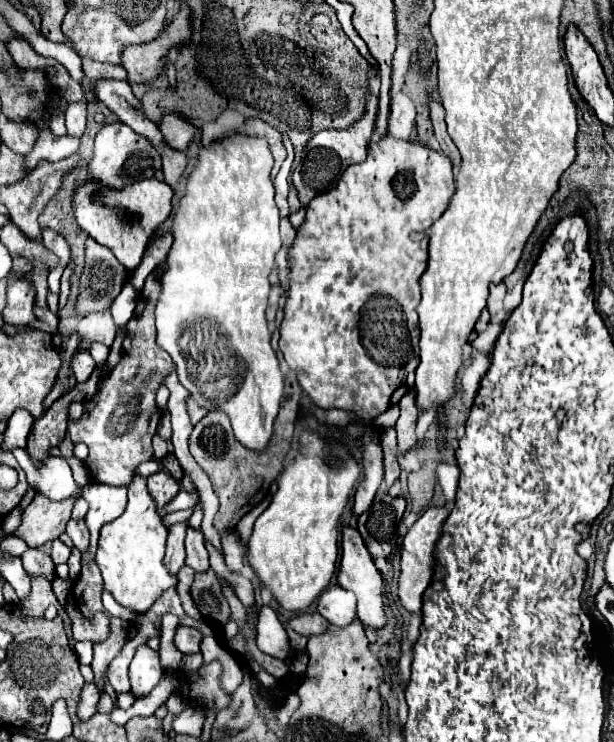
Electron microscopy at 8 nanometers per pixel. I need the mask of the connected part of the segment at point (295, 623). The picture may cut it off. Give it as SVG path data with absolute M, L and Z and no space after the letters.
M297 614L295 618L289 620L289 628L295 630L301 636L313 636L313 634L323 634L325 628L329 626L329 622L319 614Z

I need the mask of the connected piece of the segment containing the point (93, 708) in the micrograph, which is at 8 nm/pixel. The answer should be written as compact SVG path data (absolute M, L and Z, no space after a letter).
M85 684L81 690L81 700L77 706L77 718L81 722L87 722L91 716L97 712L97 702L99 702L99 690L95 684Z

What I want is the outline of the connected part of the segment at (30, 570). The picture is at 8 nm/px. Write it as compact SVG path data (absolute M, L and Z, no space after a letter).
M25 550L21 554L21 562L23 562L23 568L25 572L31 576L31 578L47 578L47 580L55 580L55 564L51 560L49 554L41 552L41 550Z

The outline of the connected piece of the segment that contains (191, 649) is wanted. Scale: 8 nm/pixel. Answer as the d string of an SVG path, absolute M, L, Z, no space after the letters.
M179 626L175 632L175 638L173 638L173 644L181 654L195 654L195 652L199 652L201 638L203 638L201 632L197 632L195 628Z

